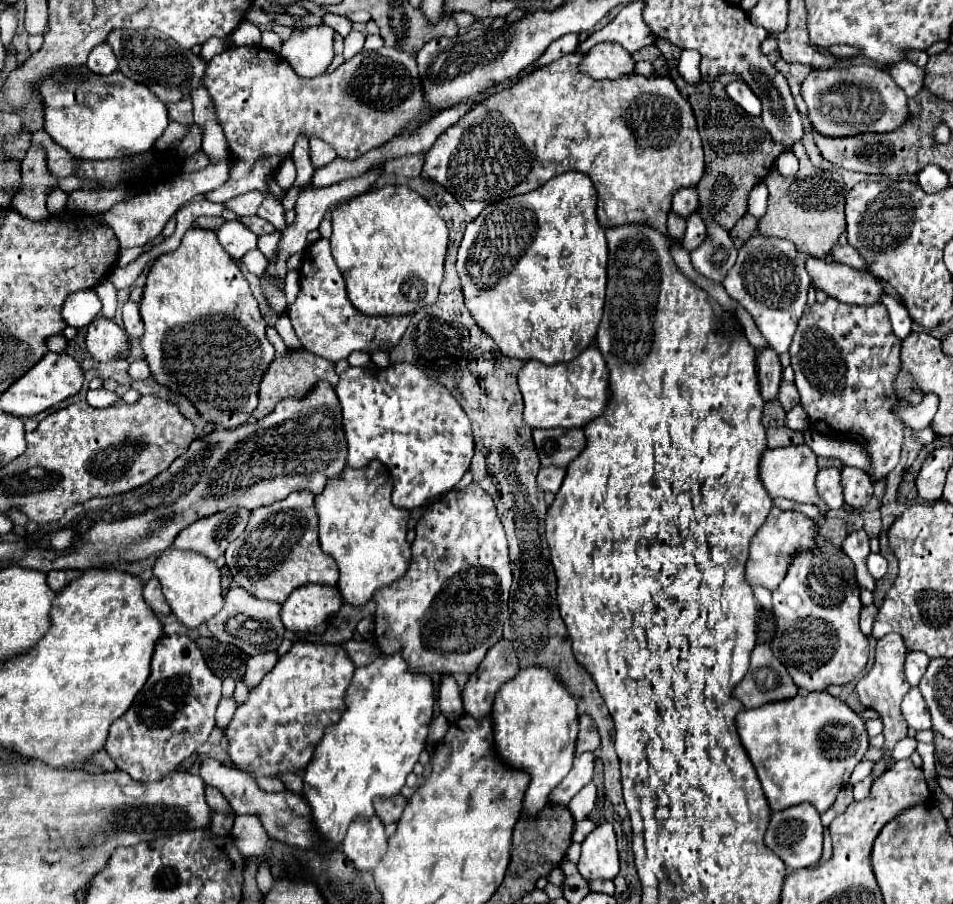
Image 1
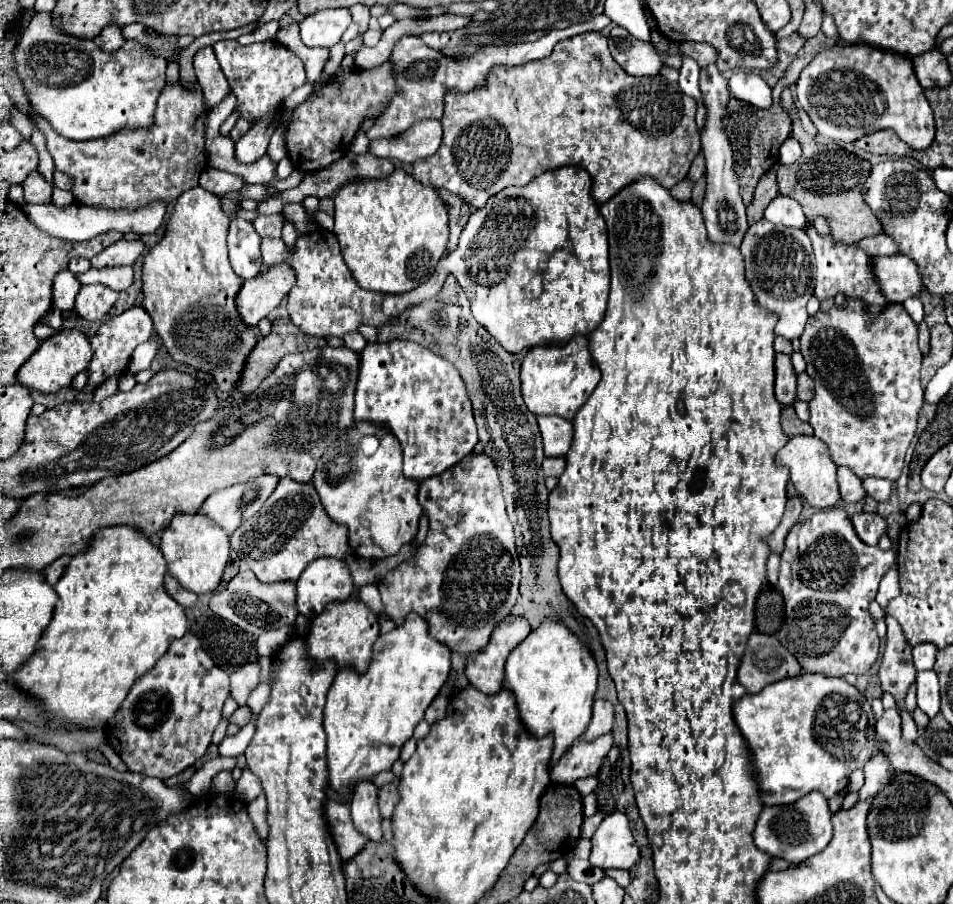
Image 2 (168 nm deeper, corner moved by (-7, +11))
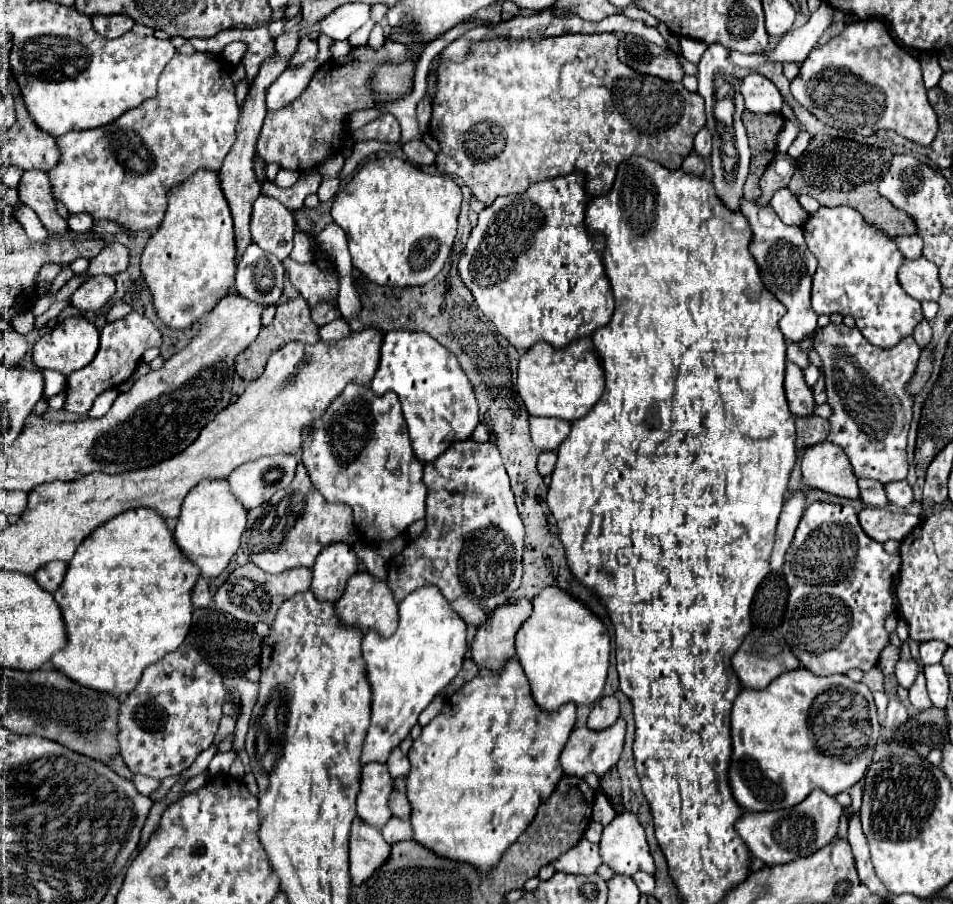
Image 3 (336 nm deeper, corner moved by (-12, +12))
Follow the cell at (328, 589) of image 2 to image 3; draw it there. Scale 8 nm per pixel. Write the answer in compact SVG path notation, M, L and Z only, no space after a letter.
M328 545L312 567L312 589L320 601L338 601L346 589L346 581L358 571L358 557L352 547Z

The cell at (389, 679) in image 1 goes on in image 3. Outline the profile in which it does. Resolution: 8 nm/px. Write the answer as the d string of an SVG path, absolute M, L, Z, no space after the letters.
M436 585L414 589L400 603L398 629L390 637L368 631L362 653L372 685L372 721L360 761L386 763L390 751L400 745L426 705L458 675L466 655L466 623L450 609L450 603Z

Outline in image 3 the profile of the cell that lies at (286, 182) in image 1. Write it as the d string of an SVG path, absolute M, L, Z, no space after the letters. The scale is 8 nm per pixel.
M280 169L280 171L278 171L278 175L276 175L276 181L274 181L274 183L276 183L278 187L292 187L298 179L300 179L300 173Z

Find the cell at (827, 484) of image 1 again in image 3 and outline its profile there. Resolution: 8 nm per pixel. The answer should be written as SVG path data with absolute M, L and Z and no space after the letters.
M860 479L858 485L860 485L860 501L864 505L870 505L870 507L888 505L888 497L886 497L882 483L872 481L872 479Z

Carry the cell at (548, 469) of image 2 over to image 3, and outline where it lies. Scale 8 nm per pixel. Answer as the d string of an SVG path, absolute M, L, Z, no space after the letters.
M542 451L538 457L538 471L542 475L550 475L556 463L556 451Z

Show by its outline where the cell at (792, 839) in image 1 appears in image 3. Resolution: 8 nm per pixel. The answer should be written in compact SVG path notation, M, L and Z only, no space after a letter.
M814 789L810 797L806 797L800 805L792 809L770 813L744 813L736 821L734 829L756 859L764 861L766 865L780 865L790 863L798 857L808 857L828 845L838 833L842 811L842 805L834 797L822 793L822 789Z

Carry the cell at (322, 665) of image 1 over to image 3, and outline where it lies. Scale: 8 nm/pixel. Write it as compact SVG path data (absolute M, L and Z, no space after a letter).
M360 571L354 577L350 577L344 595L336 603L336 613L346 625L358 625L364 633L370 629L382 633L384 637L392 635L398 623L398 603L394 601L394 593L390 591L388 583L370 575L368 571Z

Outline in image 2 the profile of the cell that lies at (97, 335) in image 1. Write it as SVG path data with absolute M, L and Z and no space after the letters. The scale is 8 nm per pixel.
M91 284L83 286L77 300L75 300L75 312L83 316L85 320L101 320L111 312L119 298L119 292L103 286L103 284Z

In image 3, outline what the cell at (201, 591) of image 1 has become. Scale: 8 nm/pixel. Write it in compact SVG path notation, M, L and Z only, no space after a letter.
M206 479L186 495L174 537L184 555L200 567L204 577L218 577L238 551L240 537L246 529L246 513L242 501L230 493L226 479Z

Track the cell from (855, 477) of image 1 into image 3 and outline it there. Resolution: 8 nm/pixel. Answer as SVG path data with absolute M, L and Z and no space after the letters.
M892 481L888 485L884 485L886 489L886 495L890 499L892 505L896 507L908 507L910 503L914 503L914 491L912 487L908 485L908 481Z

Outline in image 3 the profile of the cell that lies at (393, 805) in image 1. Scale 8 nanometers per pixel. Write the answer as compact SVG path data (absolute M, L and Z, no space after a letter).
M400 777L394 781L394 791L390 795L390 809L394 817L410 819L410 801L406 797L406 779Z

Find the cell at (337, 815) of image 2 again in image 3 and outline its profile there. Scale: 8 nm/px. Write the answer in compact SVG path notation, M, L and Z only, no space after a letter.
M358 817L350 833L350 875L354 885L364 885L378 867L390 859L390 845L384 841L380 829L366 825Z

